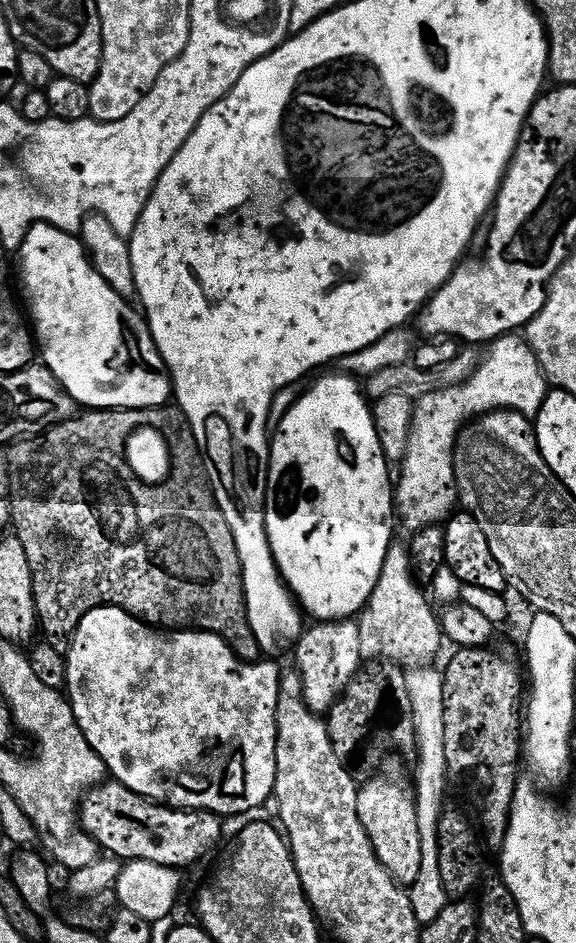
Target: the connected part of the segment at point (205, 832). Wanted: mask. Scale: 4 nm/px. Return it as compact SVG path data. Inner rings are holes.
M104 780L86 790L81 797L78 824L94 844L121 861L144 860L184 868L217 842L222 832L222 820L207 809L174 809L134 794L120 781Z

